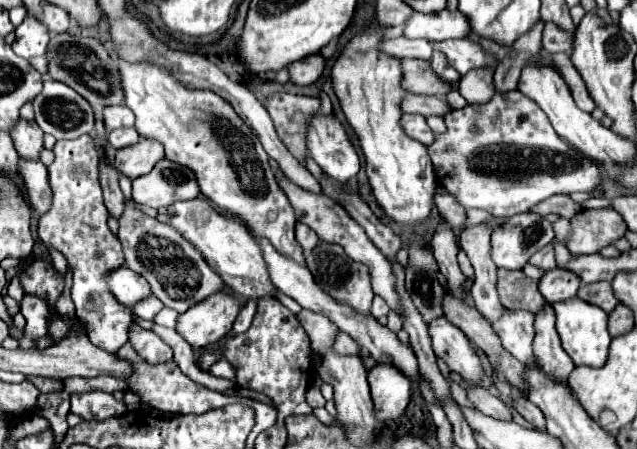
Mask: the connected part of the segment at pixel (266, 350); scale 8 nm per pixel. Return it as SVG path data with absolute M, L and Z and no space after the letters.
M269 297L259 299L251 327L241 335L227 335L219 345L225 347L225 359L235 369L237 385L269 395L275 401L281 419L311 413L311 407L305 401L305 391L311 383L309 379L315 375L311 369L311 343L297 315L279 301Z

